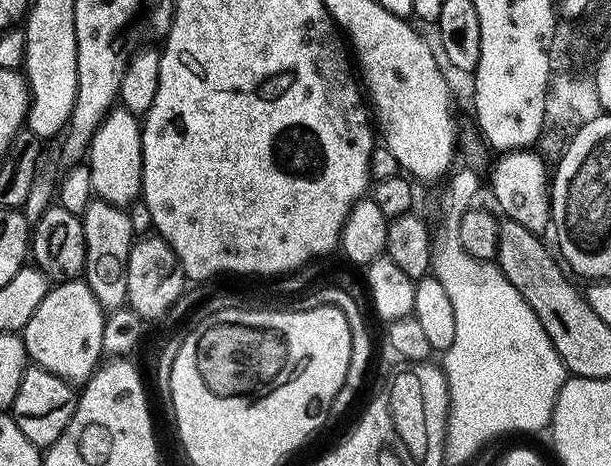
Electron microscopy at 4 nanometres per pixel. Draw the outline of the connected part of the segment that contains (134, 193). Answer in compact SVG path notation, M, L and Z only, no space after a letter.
M124 108L112 109L91 141L89 165L94 197L112 202L114 206L130 207L143 188L143 127L140 119Z

